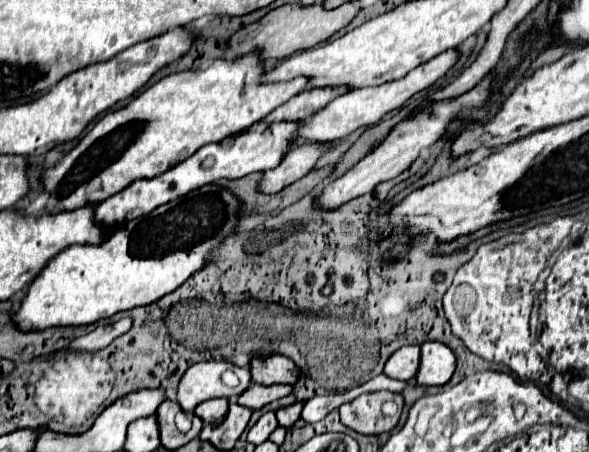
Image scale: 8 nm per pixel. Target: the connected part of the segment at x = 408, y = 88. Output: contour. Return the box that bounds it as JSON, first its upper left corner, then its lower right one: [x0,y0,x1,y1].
[299,48,459,144]

